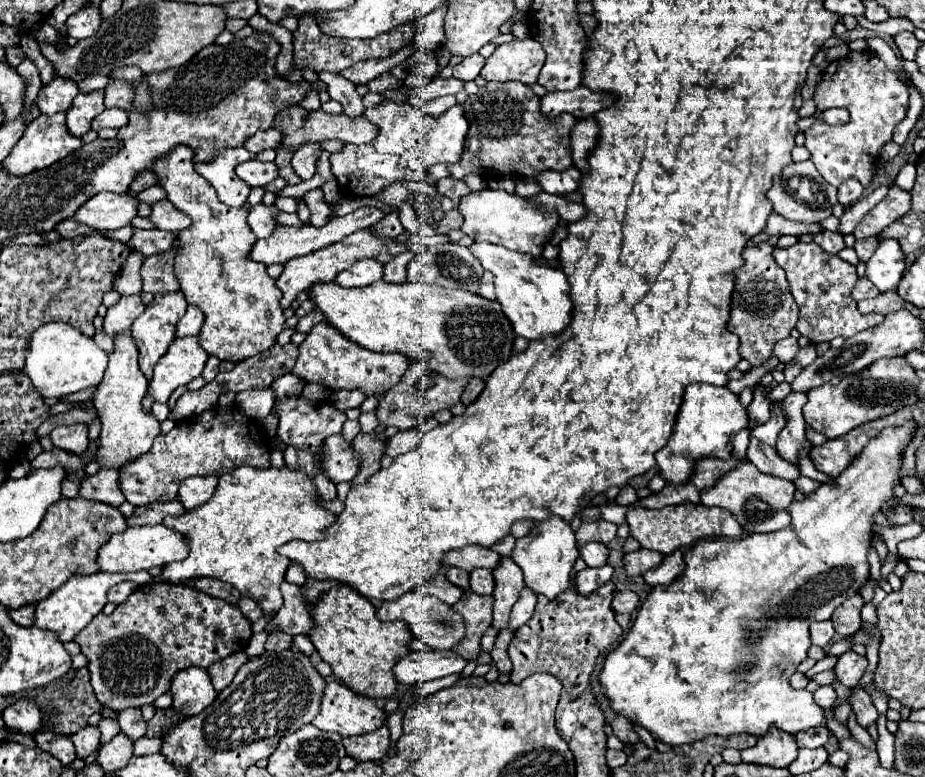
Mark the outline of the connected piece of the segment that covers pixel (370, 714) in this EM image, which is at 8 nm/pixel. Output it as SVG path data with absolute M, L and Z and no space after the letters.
M330 681L324 689L324 695L322 695L320 713L312 723L322 731L332 731L342 737L352 737L352 735L364 735L364 733L376 731L378 727L386 725L386 719L388 719L388 713L382 707L378 707L376 701L362 697L358 693L354 695L344 683Z

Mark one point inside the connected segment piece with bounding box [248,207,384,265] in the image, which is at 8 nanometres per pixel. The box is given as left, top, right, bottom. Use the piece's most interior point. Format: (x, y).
(285, 242)

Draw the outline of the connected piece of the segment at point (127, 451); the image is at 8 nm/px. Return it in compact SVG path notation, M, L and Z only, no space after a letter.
M122 331L114 337L114 351L108 355L108 369L102 383L92 395L92 405L102 421L100 443L96 461L102 469L120 469L126 463L138 459L142 453L150 451L154 439L160 435L160 423L154 415L142 409L142 399L146 395L148 381L138 369L138 347L130 331Z

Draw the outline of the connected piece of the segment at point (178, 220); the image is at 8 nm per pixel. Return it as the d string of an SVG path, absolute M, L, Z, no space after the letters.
M162 199L158 203L152 205L152 215L150 221L162 229L162 231L170 231L170 233L180 233L184 229L190 227L190 217L178 209L174 209L174 205L168 199Z

